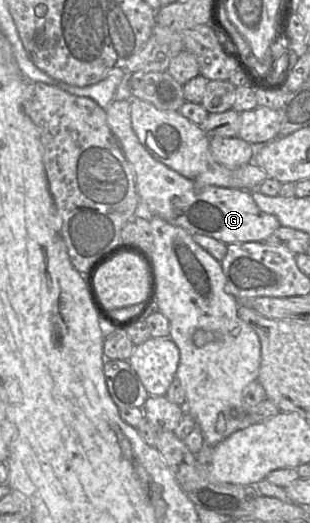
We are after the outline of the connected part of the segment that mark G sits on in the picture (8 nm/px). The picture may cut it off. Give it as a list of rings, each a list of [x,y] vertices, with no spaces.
[[[113,100],[105,109],[105,112],[108,126],[118,140],[126,159],[133,166],[136,174],[136,192],[138,195],[136,216],[147,220],[158,217],[172,225],[183,228],[190,234],[205,235],[225,244],[263,242],[280,227],[276,216],[263,212],[257,206],[251,195],[252,190],[198,185],[155,160],[141,145],[132,129],[129,100]]]

